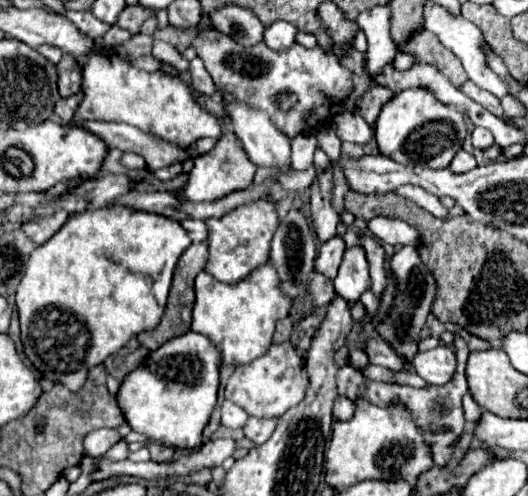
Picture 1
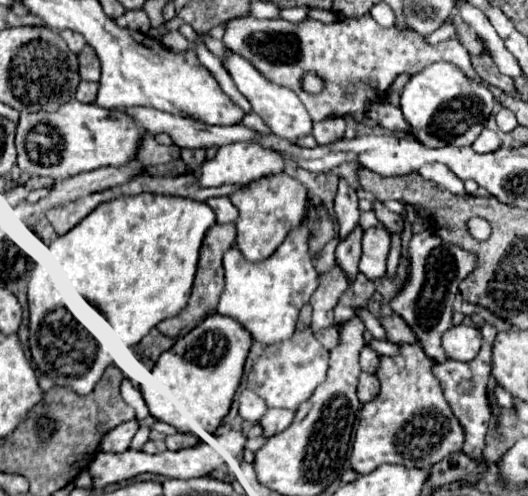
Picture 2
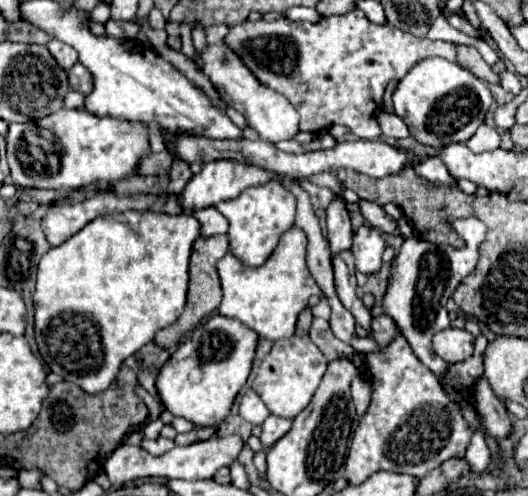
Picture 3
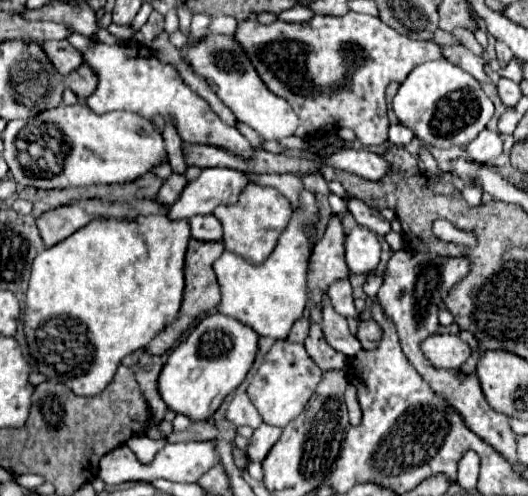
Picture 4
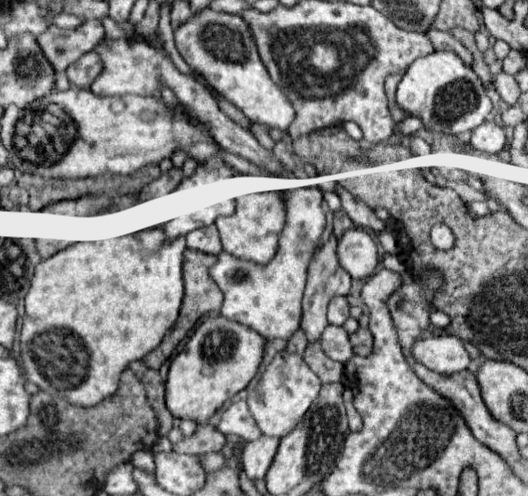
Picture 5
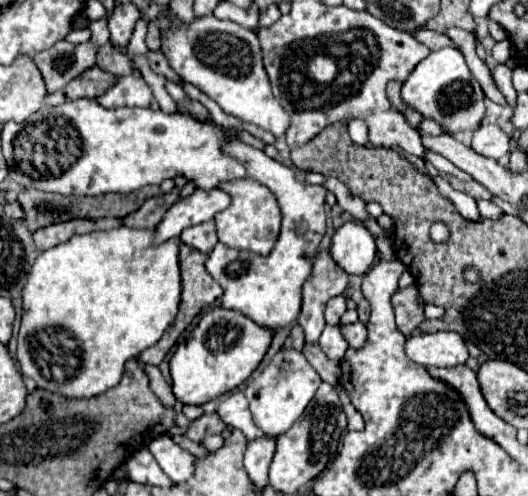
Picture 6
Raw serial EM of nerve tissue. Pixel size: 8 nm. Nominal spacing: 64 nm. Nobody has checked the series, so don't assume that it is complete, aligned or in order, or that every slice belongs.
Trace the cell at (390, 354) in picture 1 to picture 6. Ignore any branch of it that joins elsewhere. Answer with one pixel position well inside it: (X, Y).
(356, 335)

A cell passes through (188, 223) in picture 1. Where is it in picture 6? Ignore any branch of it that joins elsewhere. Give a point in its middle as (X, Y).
(204, 238)

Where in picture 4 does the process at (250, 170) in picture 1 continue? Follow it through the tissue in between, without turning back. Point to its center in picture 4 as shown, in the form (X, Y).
(216, 186)

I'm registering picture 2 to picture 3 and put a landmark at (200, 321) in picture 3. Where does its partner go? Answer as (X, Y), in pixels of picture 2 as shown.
(202, 316)

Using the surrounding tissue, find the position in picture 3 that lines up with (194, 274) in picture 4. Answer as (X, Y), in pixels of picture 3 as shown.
(198, 273)

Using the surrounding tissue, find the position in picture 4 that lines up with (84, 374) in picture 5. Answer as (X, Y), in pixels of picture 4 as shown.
(84, 366)

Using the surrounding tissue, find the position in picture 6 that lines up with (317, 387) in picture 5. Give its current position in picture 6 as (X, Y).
(317, 381)

